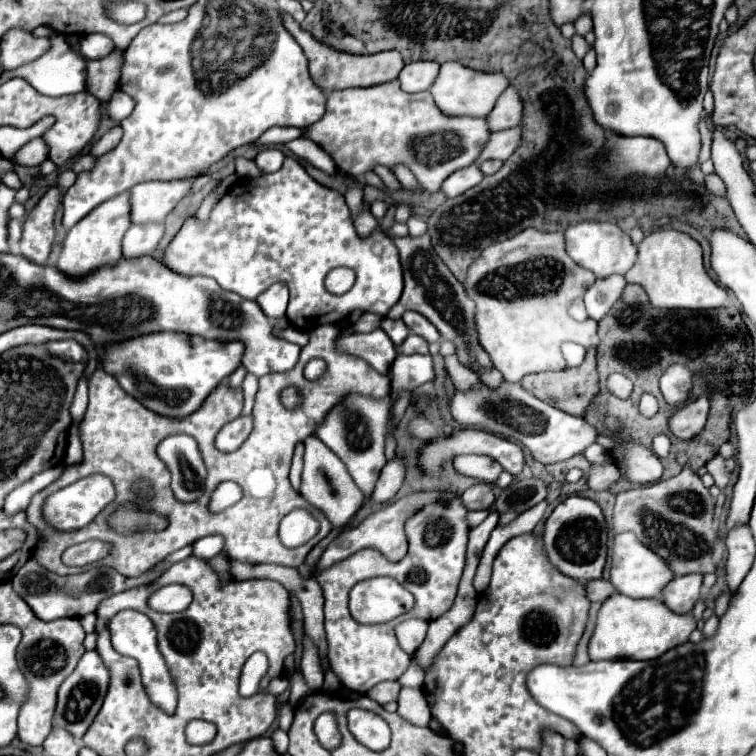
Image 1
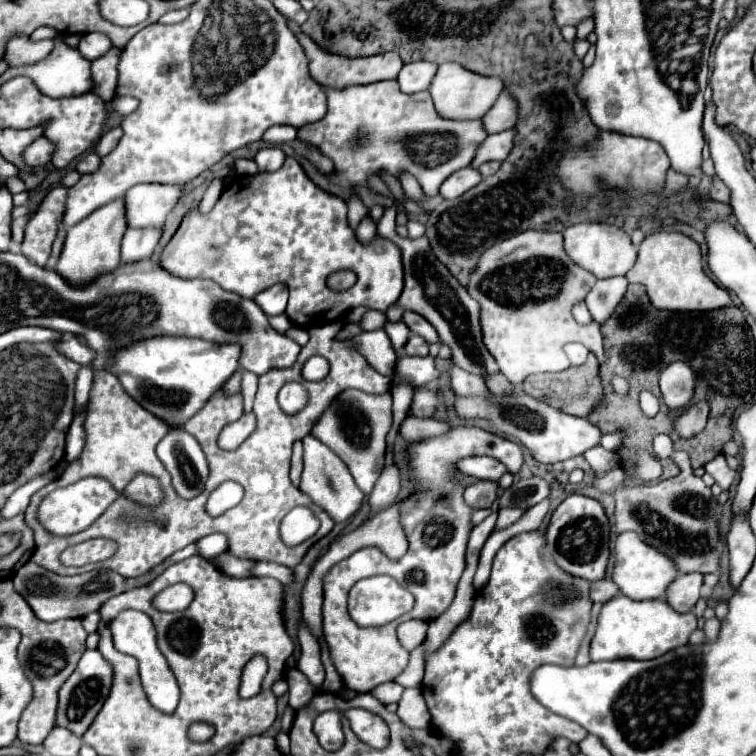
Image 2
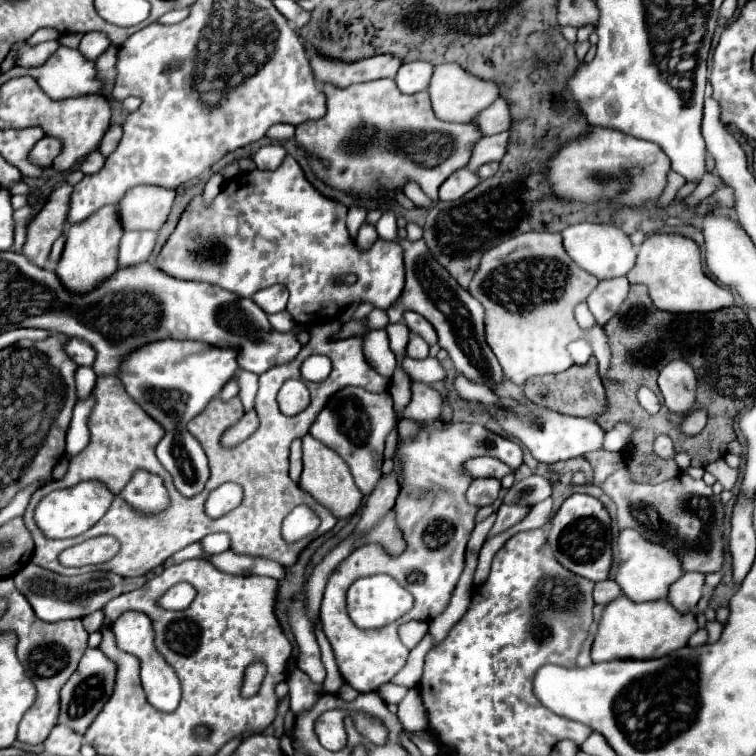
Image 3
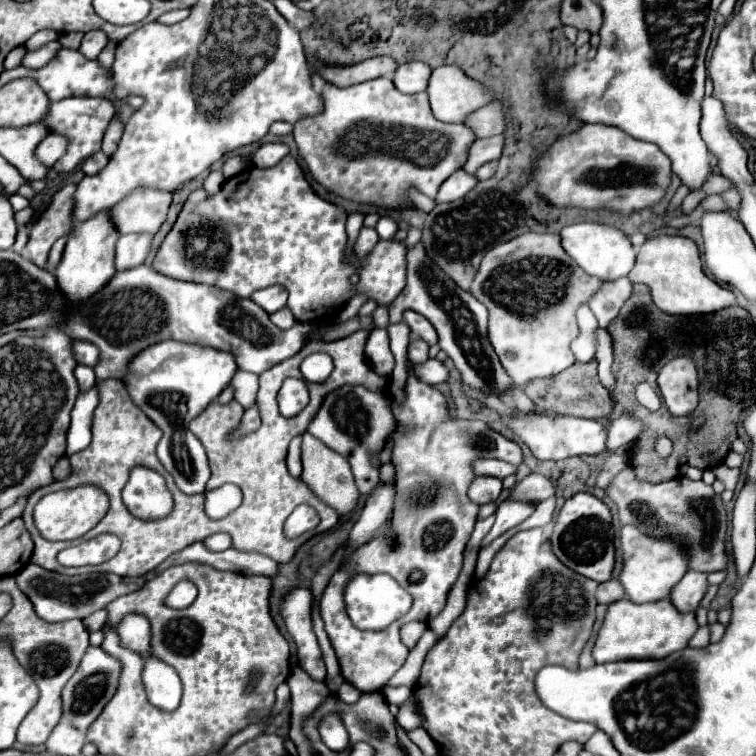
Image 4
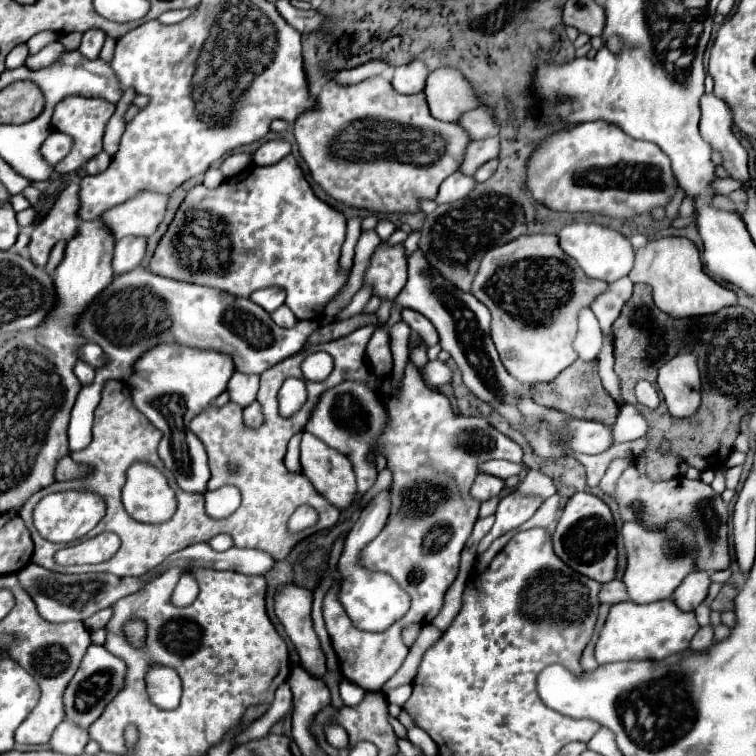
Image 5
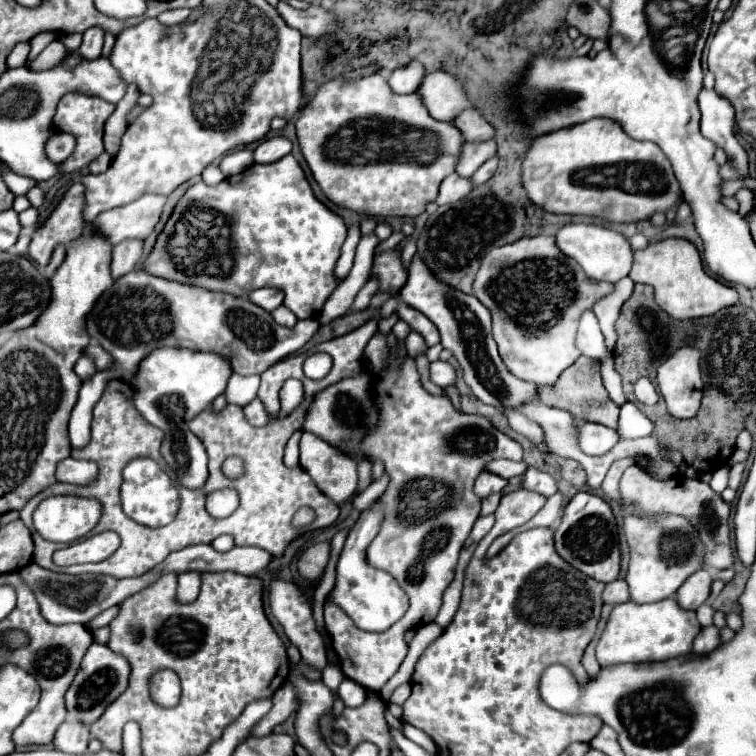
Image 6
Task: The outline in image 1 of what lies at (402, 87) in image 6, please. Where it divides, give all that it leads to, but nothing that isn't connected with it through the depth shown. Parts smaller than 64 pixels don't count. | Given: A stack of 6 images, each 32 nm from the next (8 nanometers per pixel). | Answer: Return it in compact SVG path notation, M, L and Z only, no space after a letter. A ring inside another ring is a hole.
M420 60L420 62L410 62L402 68L398 80L402 90L406 92L422 92L432 86L440 70L440 64L430 62L430 60Z

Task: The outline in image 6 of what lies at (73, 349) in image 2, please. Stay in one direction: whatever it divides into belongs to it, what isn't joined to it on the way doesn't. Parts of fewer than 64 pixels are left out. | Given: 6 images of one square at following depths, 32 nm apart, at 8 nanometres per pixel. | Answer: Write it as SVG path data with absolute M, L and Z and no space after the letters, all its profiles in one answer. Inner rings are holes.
M90 344L90 346L86 348L86 352L94 358L98 370L110 370L110 368L114 366L114 358L112 358L108 352L104 352L98 344Z

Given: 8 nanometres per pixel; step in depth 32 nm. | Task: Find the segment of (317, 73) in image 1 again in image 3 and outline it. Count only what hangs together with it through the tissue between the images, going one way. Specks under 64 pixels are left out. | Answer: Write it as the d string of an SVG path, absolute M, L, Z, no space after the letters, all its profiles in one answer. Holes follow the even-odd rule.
M310 48L308 58L314 76L336 88L346 88L350 84L378 80L378 78L394 78L400 68L400 60L390 54L372 56L358 62L340 62L340 60L322 58L318 52Z

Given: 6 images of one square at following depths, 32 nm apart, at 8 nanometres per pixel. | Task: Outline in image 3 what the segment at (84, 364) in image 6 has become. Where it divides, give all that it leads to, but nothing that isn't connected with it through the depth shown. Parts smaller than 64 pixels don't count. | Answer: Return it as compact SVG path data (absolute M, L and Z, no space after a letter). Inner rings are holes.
M80 366L76 370L76 388L78 388L78 398L86 398L92 388L94 388L94 382L96 382L96 374L92 368L88 366Z

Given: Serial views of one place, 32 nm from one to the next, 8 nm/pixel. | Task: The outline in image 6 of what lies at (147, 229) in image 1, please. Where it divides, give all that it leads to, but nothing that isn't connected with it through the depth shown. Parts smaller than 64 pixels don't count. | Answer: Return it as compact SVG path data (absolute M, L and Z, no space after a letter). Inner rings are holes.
M124 240L112 250L112 278L118 280L120 276L134 270L142 256L142 240Z

